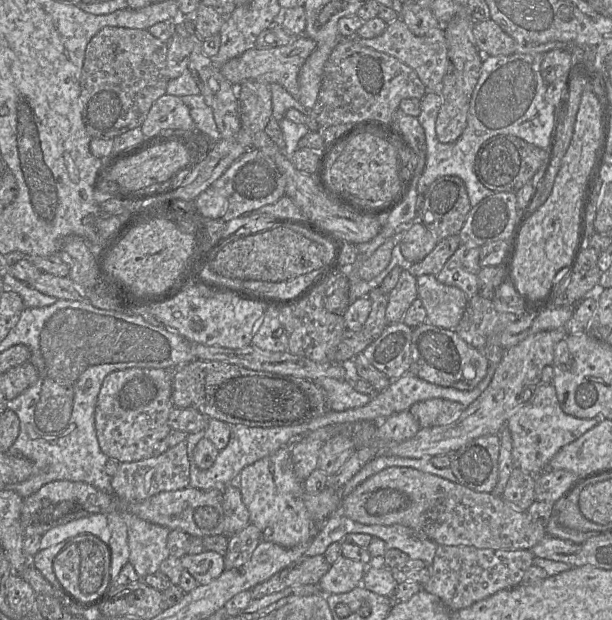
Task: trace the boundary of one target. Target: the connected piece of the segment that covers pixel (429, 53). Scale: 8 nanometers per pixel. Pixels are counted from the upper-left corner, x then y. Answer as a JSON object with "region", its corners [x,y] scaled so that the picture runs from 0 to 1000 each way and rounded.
{"region":[[[649,29],[634,37],[629,50],[613,61],[596,63],[583,56],[575,61],[592,74],[639,89],[672,108],[696,139],[698,147],[721,139],[732,110],[732,77],[724,44],[704,47],[694,56],[681,58],[672,52],[658,31]]]}

